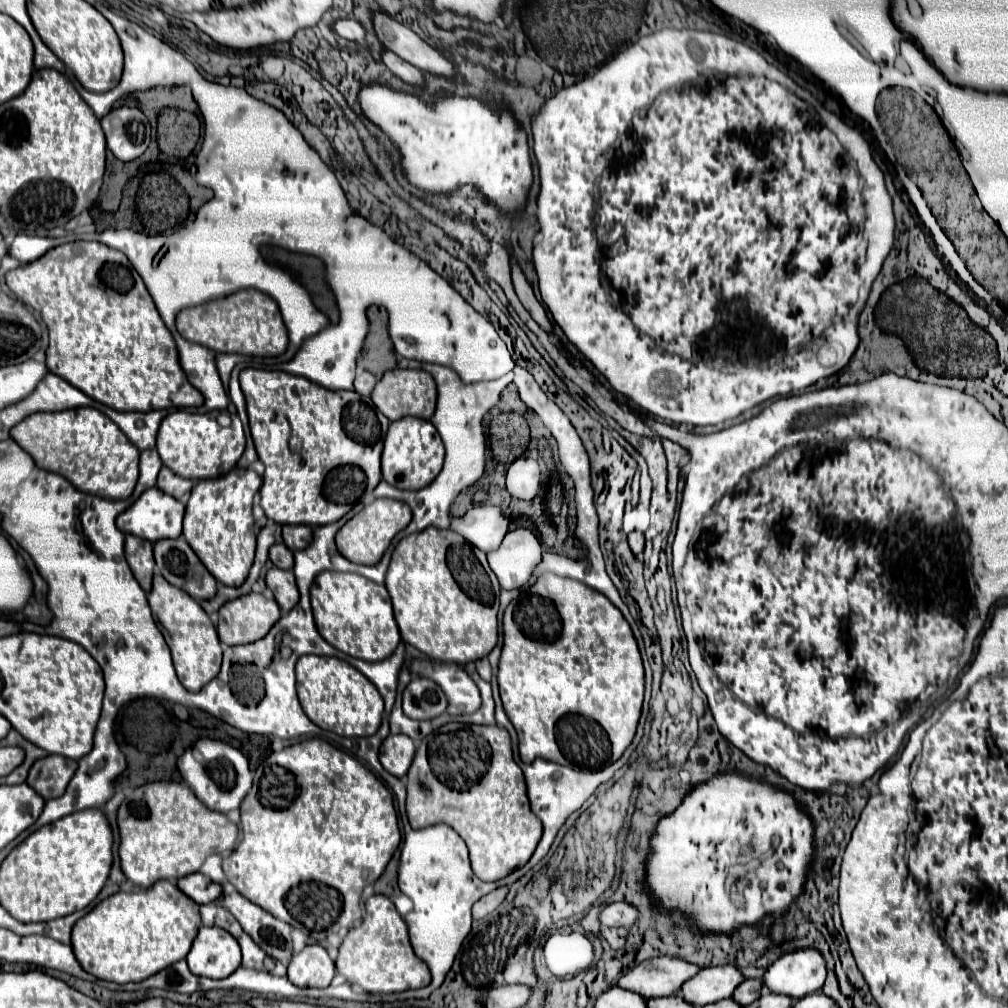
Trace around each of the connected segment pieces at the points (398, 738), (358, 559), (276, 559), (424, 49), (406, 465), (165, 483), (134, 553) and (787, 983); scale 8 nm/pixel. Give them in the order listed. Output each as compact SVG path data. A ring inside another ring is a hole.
M390 734L380 746L382 766L398 778L402 778L408 772L412 758L414 758L414 744L406 734L396 734L396 736Z
M378 498L372 504L364 506L358 514L354 514L336 534L336 546L338 552L356 564L378 564L382 554L386 552L392 538L410 524L412 510L406 502L390 500L390 498Z
M274 544L270 548L270 560L274 566L282 568L282 570L290 570L294 566L294 558L292 558L292 552L284 546L284 544Z
M380 10L372 12L370 20L376 32L376 38L382 42L384 48L392 50L400 58L414 64L416 68L442 74L448 78L454 76L456 72L454 66L442 54L438 54L438 50L430 48L418 34L408 30L404 24L400 24L398 20L390 18L386 12L380 12Z
M400 418L390 424L382 450L382 478L400 490L420 490L428 486L444 464L444 444L430 420Z
M162 466L160 474L158 474L158 484L156 484L162 492L178 498L178 500L186 500L186 496L190 494L194 482L188 478L182 478L178 474L174 474L170 468Z
M126 536L126 560L138 580L138 584L142 586L144 592L150 592L152 586L152 570L154 570L154 556L152 556L152 542L132 536Z
M798 950L778 958L762 976L762 984L788 998L802 998L816 992L826 978L826 964L818 950Z

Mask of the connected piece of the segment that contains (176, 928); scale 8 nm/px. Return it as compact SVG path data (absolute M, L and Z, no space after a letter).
M158 880L146 890L116 892L96 904L74 924L72 950L80 966L100 980L142 982L186 958L200 924L198 904L182 894L174 882Z

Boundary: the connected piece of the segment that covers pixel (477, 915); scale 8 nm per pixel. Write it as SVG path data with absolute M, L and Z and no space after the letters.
M500 886L500 888L492 890L490 894L486 894L484 898L480 898L480 900L472 906L472 916L474 916L474 920L480 920L480 918L484 918L486 914L490 914L492 910L496 910L496 908L502 904L502 900L504 900L506 894L508 894L508 886Z

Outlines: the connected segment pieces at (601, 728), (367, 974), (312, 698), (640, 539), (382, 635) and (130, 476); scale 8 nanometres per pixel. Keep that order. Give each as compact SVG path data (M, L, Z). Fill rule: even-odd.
M544 572L504 612L504 646L498 688L506 716L518 732L522 762L546 758L574 770L600 770L622 756L634 738L644 700L644 668L638 644L622 612L600 592L578 580Z
M374 894L366 900L366 916L358 928L352 928L336 958L336 970L346 976L350 984L360 986L364 992L404 992L430 984L428 966L414 956L408 940L404 918L396 912L390 898Z
M302 656L296 662L296 688L306 716L320 728L342 736L370 736L382 722L384 702L374 684L348 662L332 656Z
M630 532L628 534L628 544L630 544L630 550L634 552L634 556L640 556L644 552L646 538L644 538L642 532Z
M326 570L314 578L310 588L310 602L320 636L348 656L368 662L384 660L400 642L400 632L384 584L376 584L360 574Z
M82 406L62 412L36 412L10 430L16 444L26 450L38 468L56 472L78 490L110 500L128 498L138 480L140 450L102 412Z

